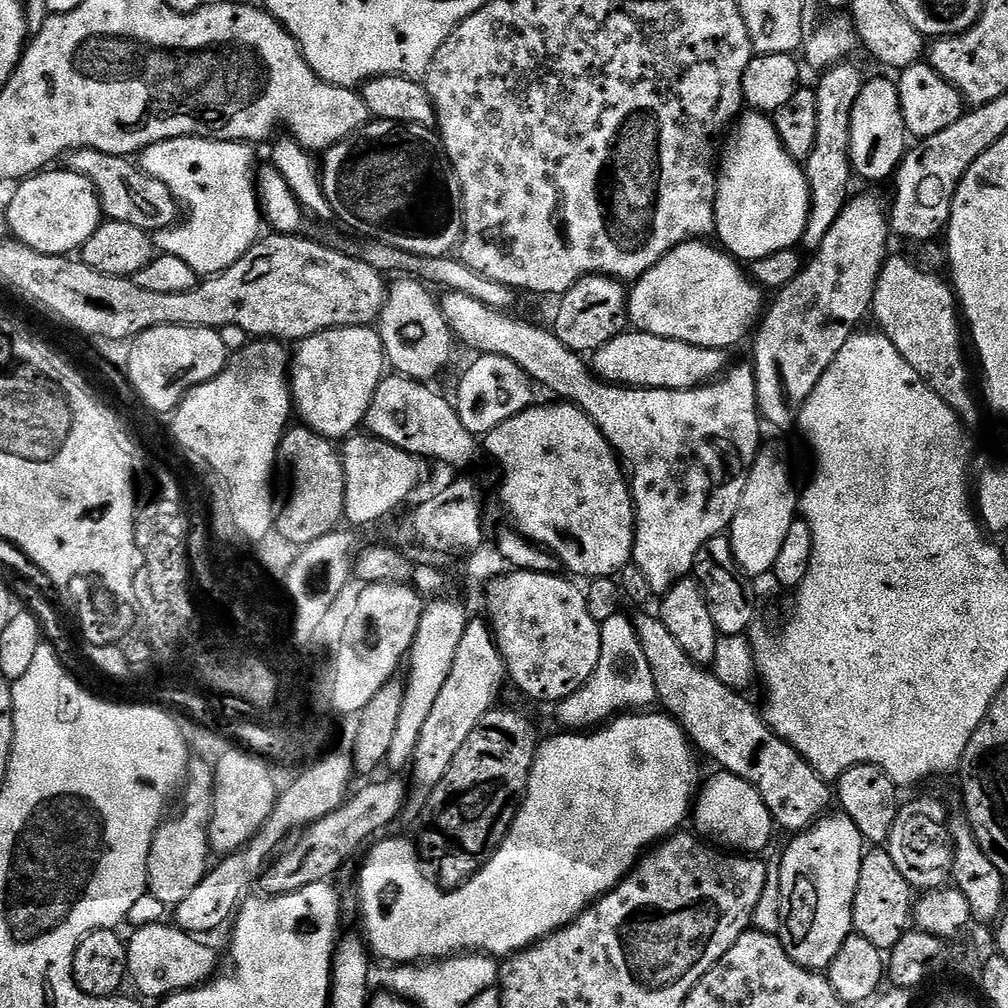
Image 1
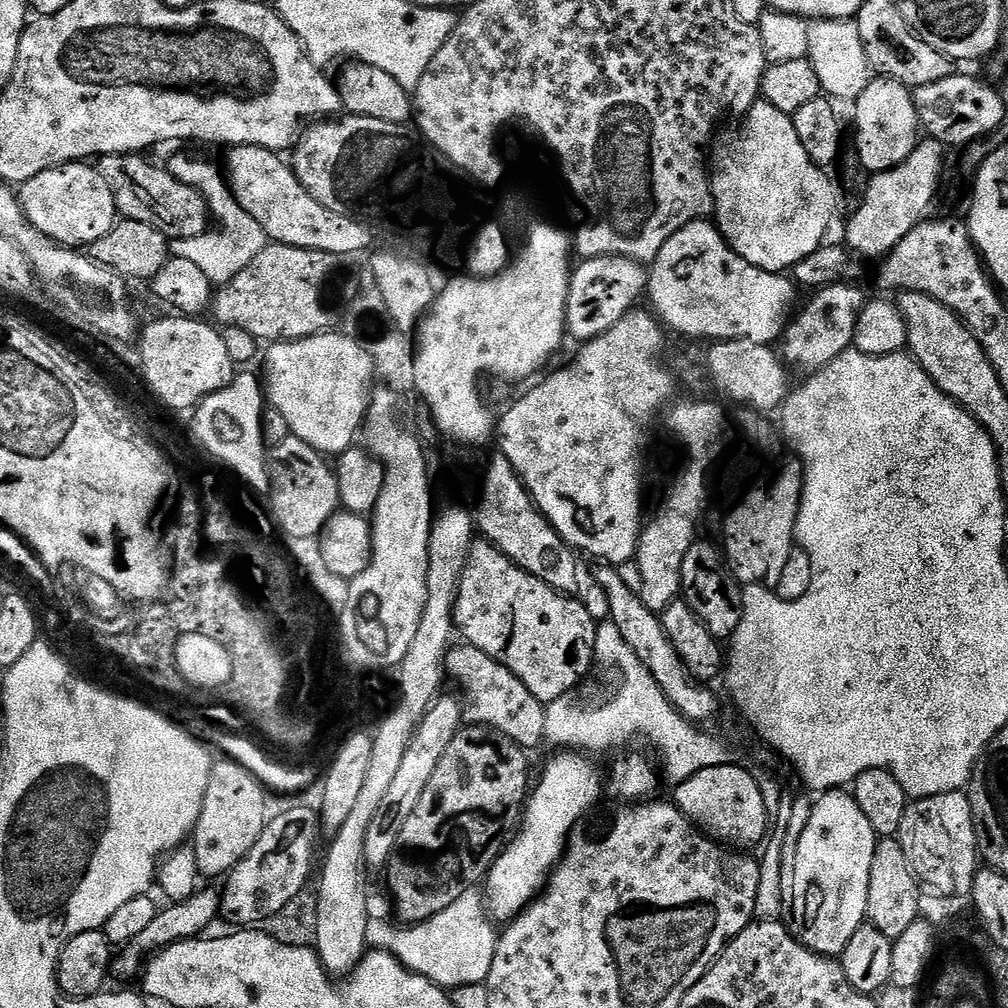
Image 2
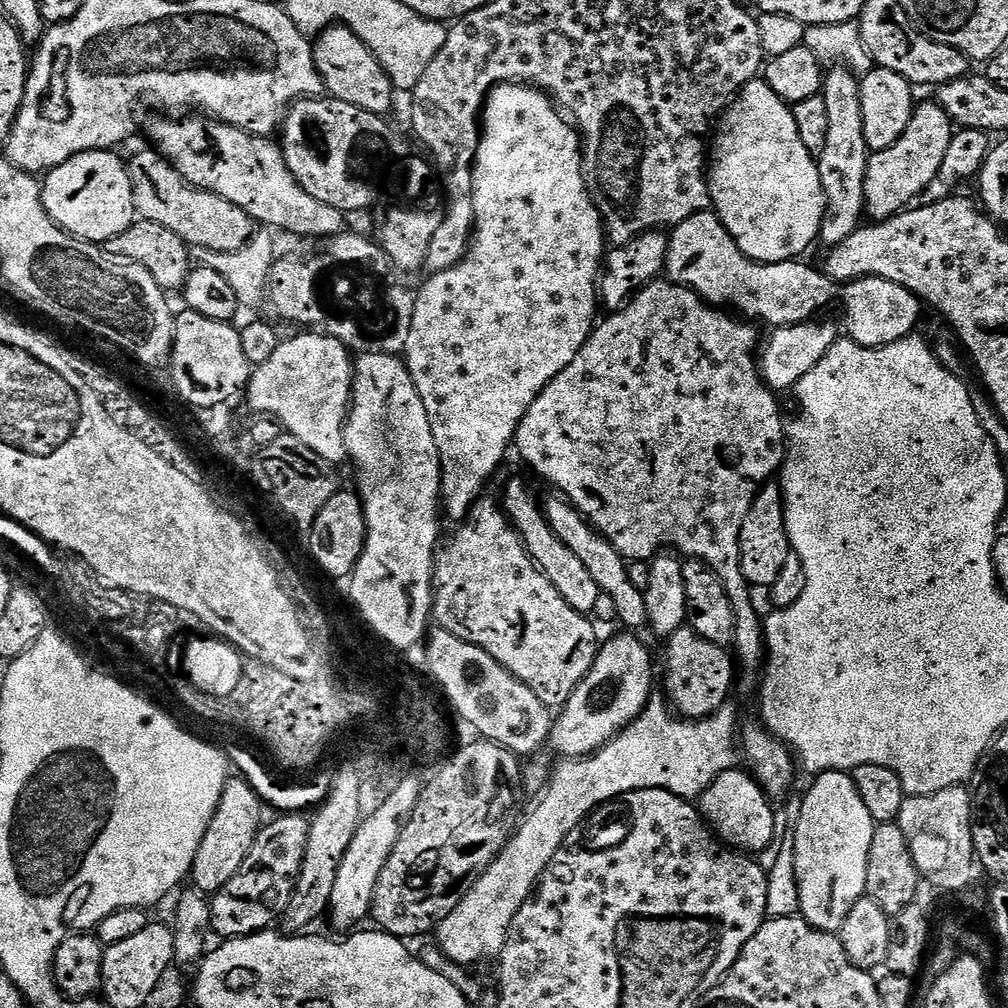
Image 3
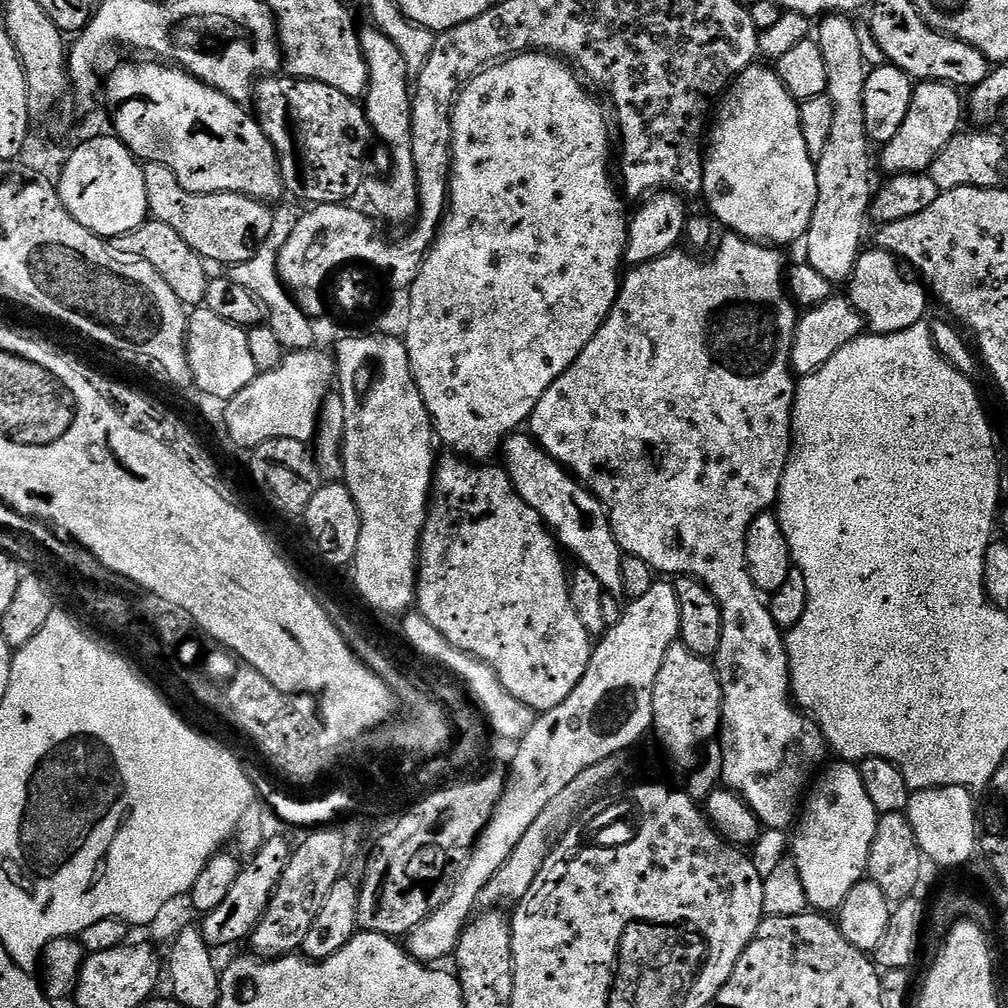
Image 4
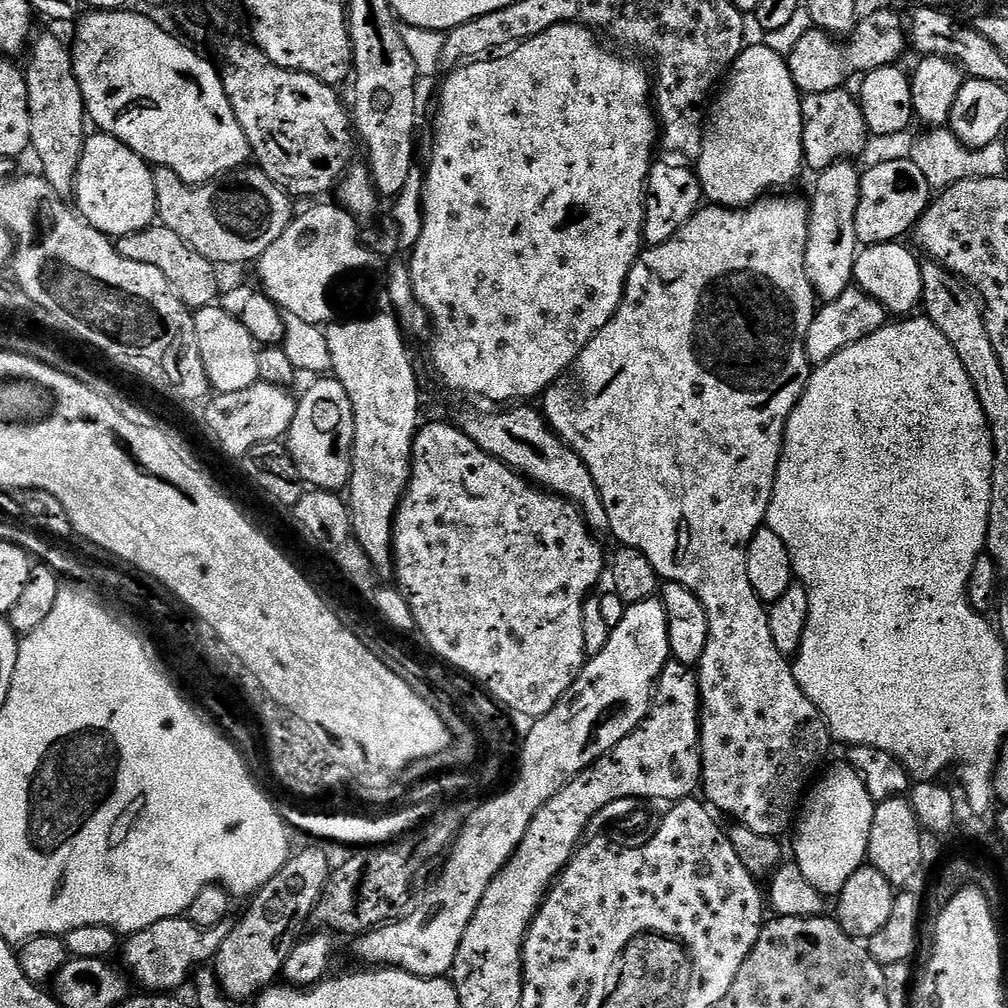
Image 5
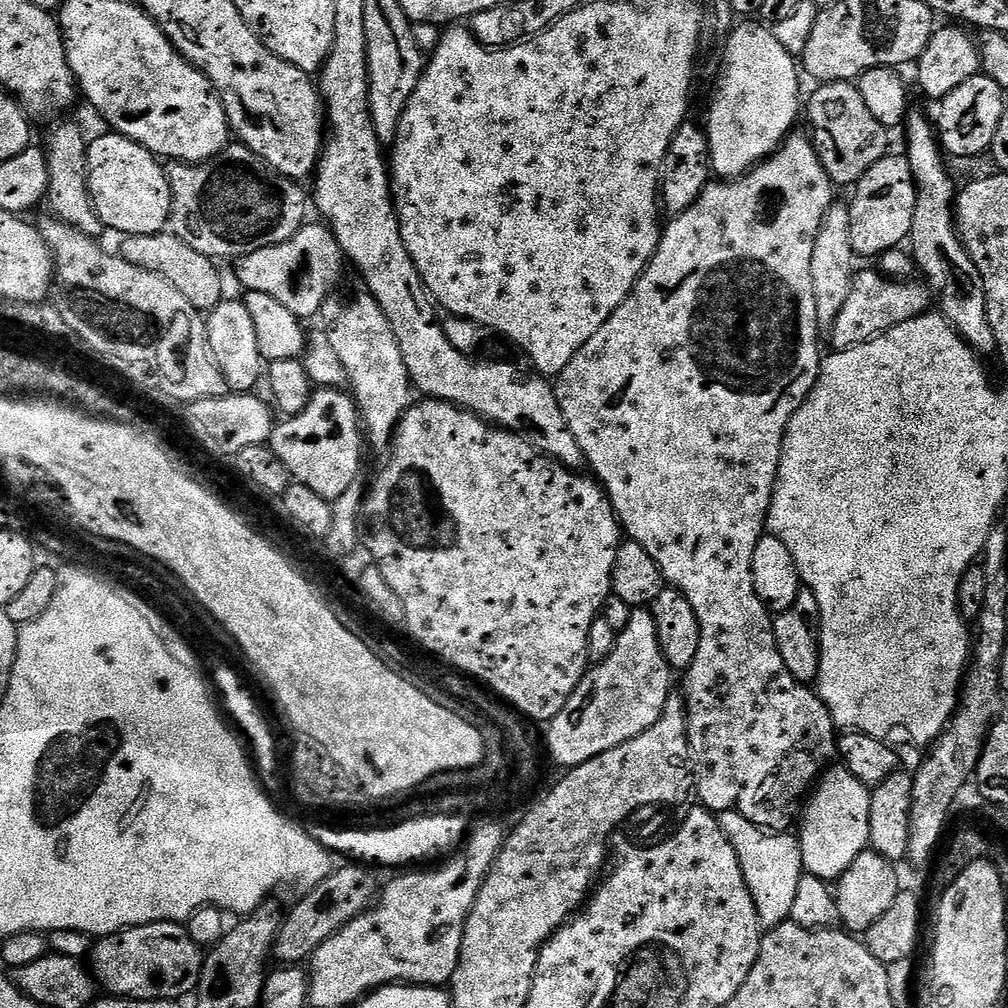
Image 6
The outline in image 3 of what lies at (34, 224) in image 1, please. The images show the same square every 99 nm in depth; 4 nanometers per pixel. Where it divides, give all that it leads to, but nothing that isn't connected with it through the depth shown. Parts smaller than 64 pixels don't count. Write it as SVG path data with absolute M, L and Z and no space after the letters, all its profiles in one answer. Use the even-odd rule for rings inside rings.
M112 150L83 152L43 177L42 199L46 212L63 232L104 246L137 219L128 165L116 154Z

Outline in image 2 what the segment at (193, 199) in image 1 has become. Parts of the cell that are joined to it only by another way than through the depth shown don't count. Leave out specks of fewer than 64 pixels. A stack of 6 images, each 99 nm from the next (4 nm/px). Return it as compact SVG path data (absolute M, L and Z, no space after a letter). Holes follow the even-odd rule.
M176 156L172 161L167 161L166 167L174 178L194 186L204 195L211 219L214 221L214 227L203 232L198 238L175 241L175 255L190 258L190 262L194 262L194 266L198 266L198 270L202 270L212 280L213 285L223 286L230 283L268 247L270 241L264 228L237 202L221 165L219 168L218 165L211 164L208 160L199 160L196 156Z

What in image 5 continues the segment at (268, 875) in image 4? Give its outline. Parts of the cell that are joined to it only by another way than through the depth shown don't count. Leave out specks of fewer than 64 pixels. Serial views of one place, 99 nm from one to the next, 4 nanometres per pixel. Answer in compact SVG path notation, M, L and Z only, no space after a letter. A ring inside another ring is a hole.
M187 918L175 920L159 920L154 926L146 926L146 930L133 932L123 941L124 964L127 975L141 984L141 989L152 994L172 994L184 983L189 983L194 969L215 961L222 942L226 942L226 934L230 934L233 921L231 919L218 922L213 928L199 928ZM200 964L200 965L198 965ZM128 967L128 968L127 968ZM189 975L189 976L188 976ZM136 979L136 980L135 980Z

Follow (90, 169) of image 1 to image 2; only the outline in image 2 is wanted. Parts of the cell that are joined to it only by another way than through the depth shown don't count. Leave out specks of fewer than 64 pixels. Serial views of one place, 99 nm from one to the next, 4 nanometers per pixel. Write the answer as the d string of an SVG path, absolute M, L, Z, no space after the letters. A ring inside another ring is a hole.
M144 154L99 157L100 173L108 179L116 193L116 207L125 220L146 222L173 241L198 238L209 231L210 213L204 195L194 186L174 178L167 167L151 164Z

